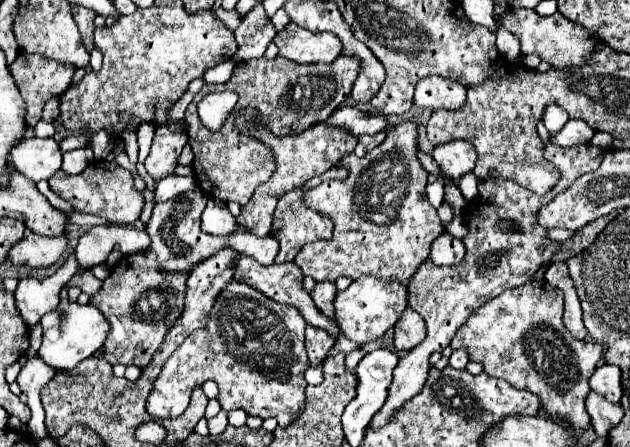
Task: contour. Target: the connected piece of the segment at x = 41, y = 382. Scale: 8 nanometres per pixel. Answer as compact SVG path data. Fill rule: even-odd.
M34 357L34 359L28 359L28 363L22 367L18 375L18 385L22 393L28 397L28 407L32 415L36 415L36 419L44 415L44 409L40 403L40 391L54 377L54 373L56 371L48 367L40 357Z

